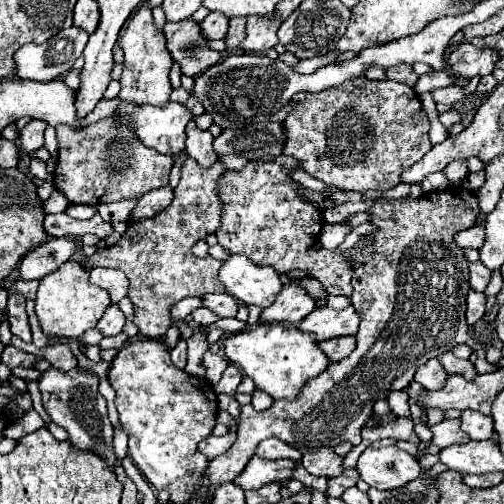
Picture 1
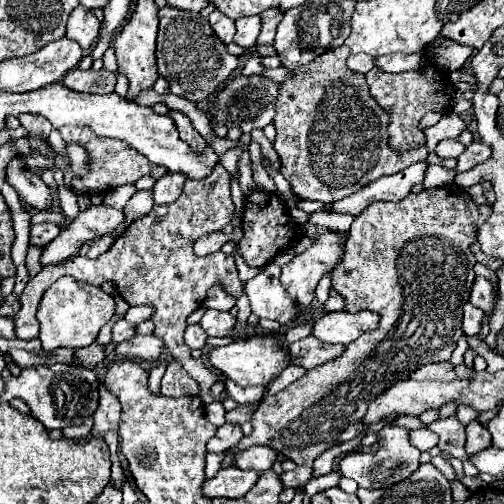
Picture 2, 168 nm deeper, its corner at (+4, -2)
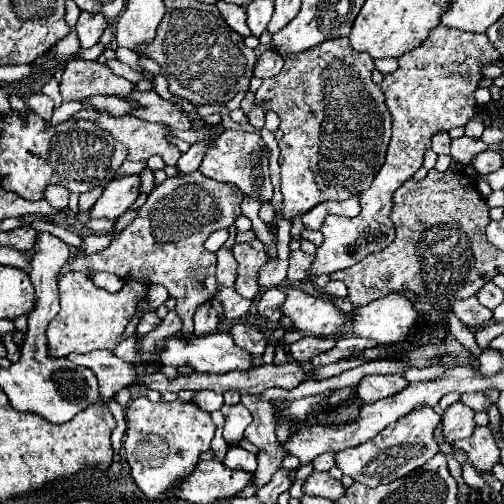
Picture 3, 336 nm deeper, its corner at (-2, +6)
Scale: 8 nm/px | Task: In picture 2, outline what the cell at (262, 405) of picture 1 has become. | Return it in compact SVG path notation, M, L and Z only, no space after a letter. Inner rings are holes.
M290 365L285 368L280 374L280 376L272 383L268 388L266 388L266 392L264 392L264 398L268 398L268 396L274 396L278 392L284 390L287 386L289 386L292 382L298 380L306 373L306 370L300 366Z

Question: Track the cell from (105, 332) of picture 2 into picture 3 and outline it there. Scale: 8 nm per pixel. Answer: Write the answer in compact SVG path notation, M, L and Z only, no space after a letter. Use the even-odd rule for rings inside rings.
M151 285L147 290L147 296L148 299L141 302L137 308L142 313L156 311L170 297L168 291L162 285Z

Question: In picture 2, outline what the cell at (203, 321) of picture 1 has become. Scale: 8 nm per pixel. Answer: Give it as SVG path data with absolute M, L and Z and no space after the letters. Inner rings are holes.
M206 310L200 326L206 330L208 336L228 336L234 328L236 318L230 312L220 312L220 310Z

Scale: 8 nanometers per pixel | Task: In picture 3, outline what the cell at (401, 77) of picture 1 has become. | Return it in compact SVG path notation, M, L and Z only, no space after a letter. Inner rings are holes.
M436 26L434 32L430 32L428 40L422 46L418 46L418 48L406 52L406 56L398 58L398 70L392 72L392 74L386 74L384 82L380 86L384 96L386 96L386 106L388 106L388 110L392 114L392 138L390 138L386 162L380 168L378 176L374 178L372 186L360 194L362 212L356 218L326 216L326 224L322 226L322 234L326 238L324 238L324 244L316 250L316 258L314 258L314 264L312 264L312 274L314 276L316 274L332 274L332 272L350 268L356 262L360 262L362 258L366 258L368 254L380 252L382 248L392 244L394 234L396 234L396 228L394 228L394 224L390 220L390 210L394 206L392 196L422 166L424 154L426 154L426 150L430 150L432 136L438 134L438 132L450 132L456 126L466 126L476 116L482 118L486 128L492 126L490 110L486 106L476 104L474 92L476 92L480 80L484 78L482 66L484 64L494 64L500 58L502 58L500 52L496 52L496 48L488 42L486 34L472 34L472 32L452 30L452 28L446 28L446 26Z

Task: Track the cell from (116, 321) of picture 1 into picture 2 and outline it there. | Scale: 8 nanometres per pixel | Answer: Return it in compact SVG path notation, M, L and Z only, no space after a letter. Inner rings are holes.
M124 318L118 320L118 322L114 322L114 326L112 326L112 342L118 344L118 342L128 340L130 336L134 336L134 328L136 326L130 324L130 322L126 322Z

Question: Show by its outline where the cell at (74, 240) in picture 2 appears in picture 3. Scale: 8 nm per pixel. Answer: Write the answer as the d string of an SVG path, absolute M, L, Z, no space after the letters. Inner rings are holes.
M124 174L106 186L102 198L94 204L94 208L88 214L90 218L116 218L122 212L126 212L130 204L134 204L138 194L140 194L140 176Z

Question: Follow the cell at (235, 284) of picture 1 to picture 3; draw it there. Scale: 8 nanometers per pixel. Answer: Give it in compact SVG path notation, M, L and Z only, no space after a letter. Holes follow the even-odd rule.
M296 286L286 290L286 304L282 304L282 312L298 330L316 338L338 336L342 334L342 326L348 322L348 316L334 308L328 300L310 296Z

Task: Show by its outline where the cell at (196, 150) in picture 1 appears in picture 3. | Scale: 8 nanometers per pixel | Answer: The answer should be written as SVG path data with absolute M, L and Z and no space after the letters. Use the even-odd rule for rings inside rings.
M132 88L126 96L120 96L120 98L140 104L140 108L130 112L136 118L142 118L146 122L166 124L174 130L190 130L192 128L192 122L184 116L184 112L178 110L178 106L162 100L154 90L152 92L140 92L138 88Z

